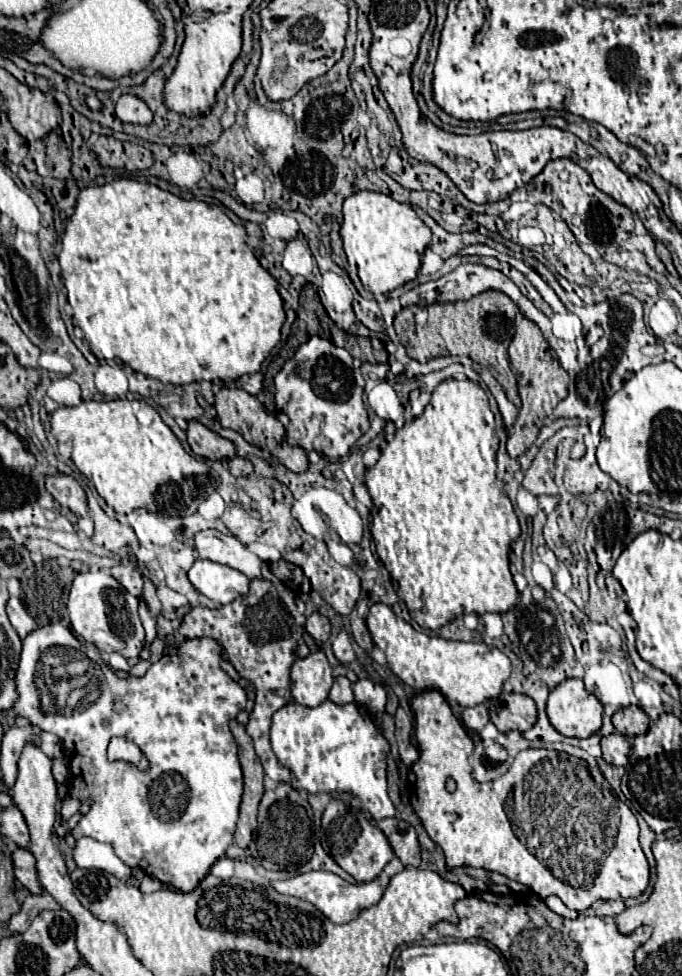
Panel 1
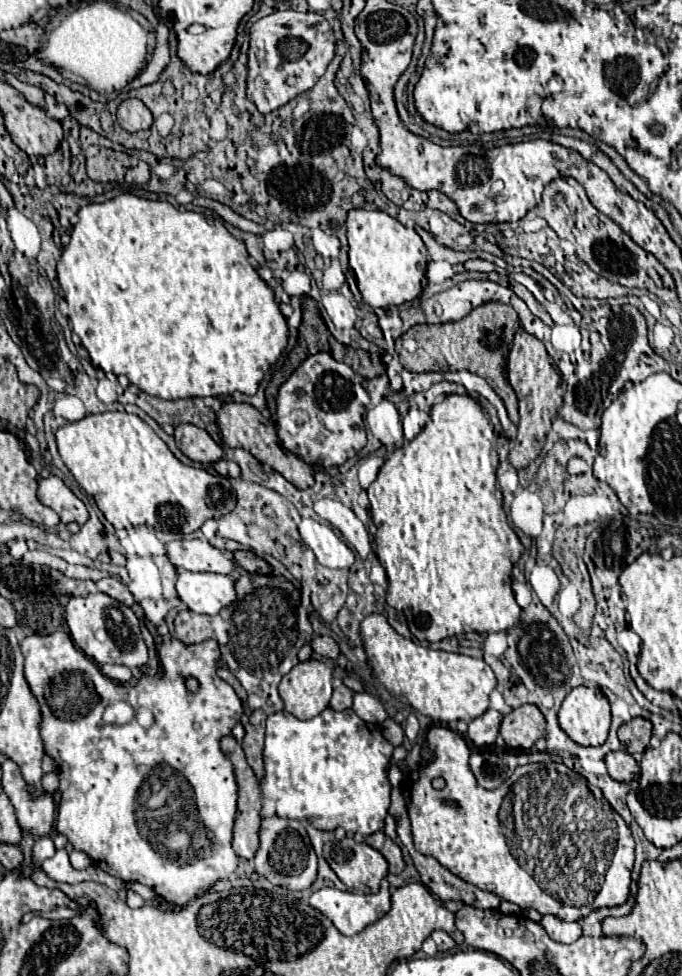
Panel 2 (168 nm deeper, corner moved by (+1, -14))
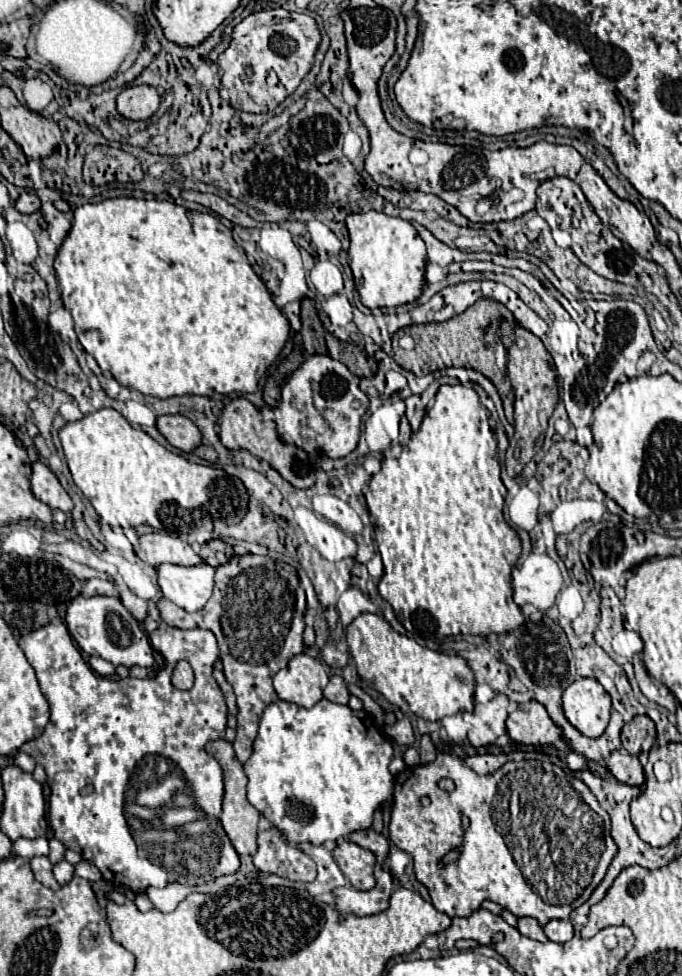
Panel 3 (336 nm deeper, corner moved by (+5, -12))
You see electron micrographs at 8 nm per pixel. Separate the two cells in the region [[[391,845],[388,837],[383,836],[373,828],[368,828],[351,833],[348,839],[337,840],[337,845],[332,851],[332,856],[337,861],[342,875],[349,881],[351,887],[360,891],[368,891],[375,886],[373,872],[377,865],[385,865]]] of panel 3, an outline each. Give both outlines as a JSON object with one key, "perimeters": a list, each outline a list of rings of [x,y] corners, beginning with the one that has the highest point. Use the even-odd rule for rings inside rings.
{"perimeters":[[[[373,828],[363,829],[363,831],[357,831],[349,835],[348,840],[353,841],[356,845],[369,849],[374,853],[378,866],[384,866],[387,857],[389,856],[389,850],[391,845],[388,837],[378,833]]],[[[343,839],[337,840],[332,856],[351,887],[360,891],[373,889],[375,886],[373,872],[377,867],[377,860],[372,851]]]]}

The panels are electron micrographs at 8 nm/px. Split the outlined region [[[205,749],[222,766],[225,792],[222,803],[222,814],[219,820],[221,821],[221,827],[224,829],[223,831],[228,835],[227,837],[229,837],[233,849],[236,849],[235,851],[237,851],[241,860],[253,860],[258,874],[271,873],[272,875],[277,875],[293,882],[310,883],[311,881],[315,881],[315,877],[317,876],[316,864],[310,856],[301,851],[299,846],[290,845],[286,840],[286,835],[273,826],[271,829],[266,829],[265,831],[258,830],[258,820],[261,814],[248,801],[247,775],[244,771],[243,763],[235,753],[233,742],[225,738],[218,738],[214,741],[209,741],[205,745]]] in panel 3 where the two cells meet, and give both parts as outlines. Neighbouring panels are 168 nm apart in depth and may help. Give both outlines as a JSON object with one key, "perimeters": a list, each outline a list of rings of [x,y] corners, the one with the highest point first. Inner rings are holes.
{"perimeters":[[[[218,738],[214,741],[209,741],[205,745],[206,752],[212,757],[215,757],[220,765],[224,775],[224,798],[222,803],[222,814],[219,817],[221,827],[224,829],[233,849],[236,849],[241,860],[253,860],[254,854],[257,851],[257,833],[259,832],[258,820],[261,817],[258,809],[250,804],[247,796],[247,775],[244,771],[243,763],[238,759],[235,753],[233,742],[225,738]]],[[[278,828],[257,833],[257,851],[253,857],[257,873],[271,873],[290,881],[310,883],[317,876],[316,864],[296,845],[290,845]]]]}

